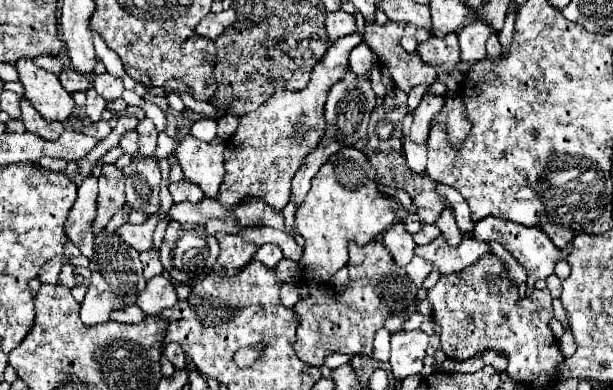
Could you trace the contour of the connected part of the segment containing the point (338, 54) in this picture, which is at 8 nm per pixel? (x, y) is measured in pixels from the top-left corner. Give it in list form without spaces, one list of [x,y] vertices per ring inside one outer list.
[[[355,32],[347,38],[339,38],[321,62],[315,64],[309,84],[301,92],[277,90],[265,104],[255,112],[243,114],[239,118],[239,128],[235,136],[225,142],[225,180],[219,188],[217,200],[225,208],[237,206],[245,196],[259,196],[277,210],[283,210],[289,202],[291,180],[305,156],[315,150],[317,142],[325,132],[323,104],[327,100],[329,88],[339,82],[349,70],[351,50],[363,42],[363,34]]]

